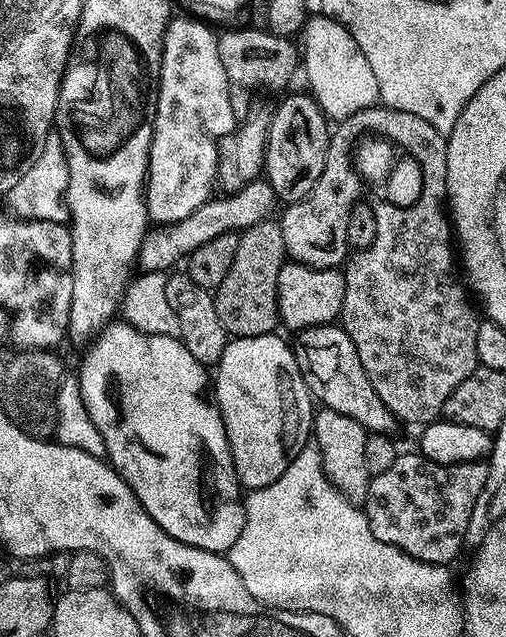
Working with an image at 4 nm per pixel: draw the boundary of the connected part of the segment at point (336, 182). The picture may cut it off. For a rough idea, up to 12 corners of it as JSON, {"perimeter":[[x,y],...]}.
{"perimeter":[[336,124],[325,167],[305,199],[290,202],[279,226],[292,262],[342,266],[353,167],[361,131]]}

